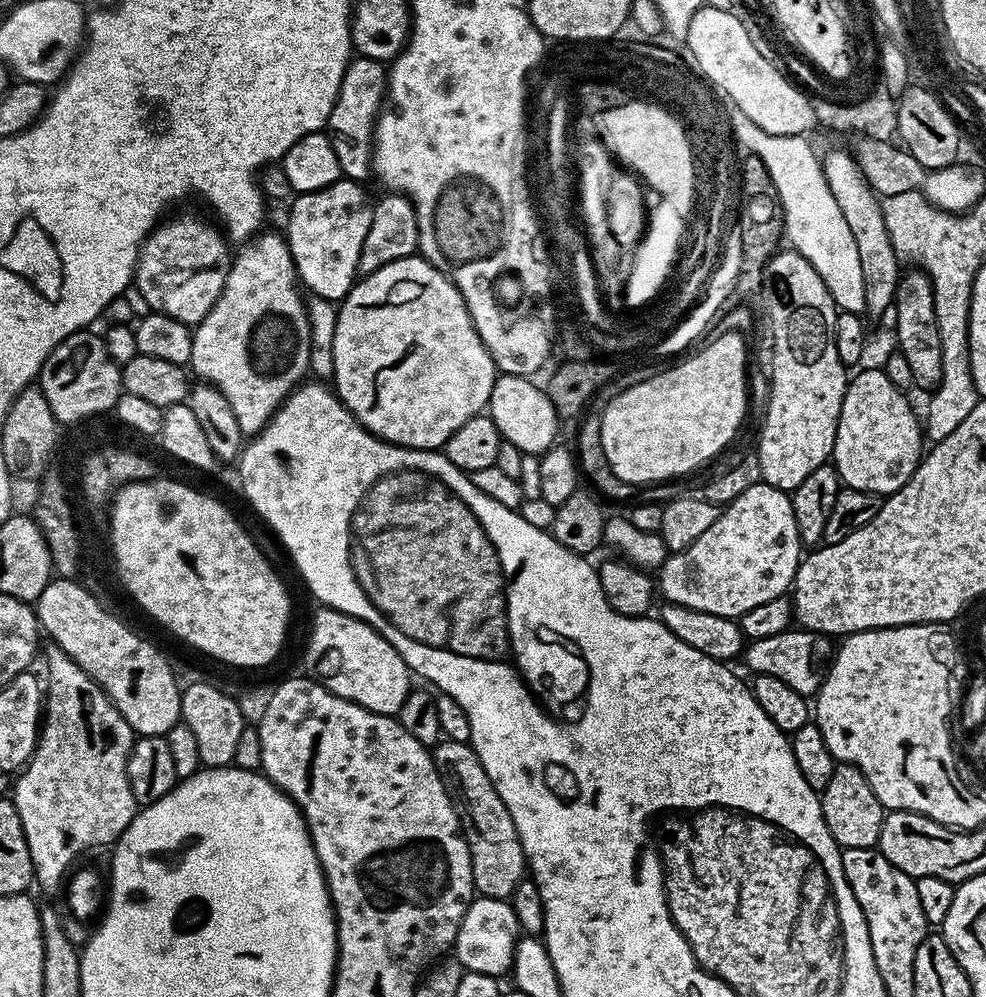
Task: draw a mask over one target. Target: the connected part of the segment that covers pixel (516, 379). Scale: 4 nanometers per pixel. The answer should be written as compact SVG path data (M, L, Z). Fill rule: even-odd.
M497 375L494 390L490 390L486 412L492 417L494 426L498 426L501 437L507 443L518 446L520 452L539 457L557 443L558 417L547 391L541 385L539 388L532 383L536 382L527 376Z

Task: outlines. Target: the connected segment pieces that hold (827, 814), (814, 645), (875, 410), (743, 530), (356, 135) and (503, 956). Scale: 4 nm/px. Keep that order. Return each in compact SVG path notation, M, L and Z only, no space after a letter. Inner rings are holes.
M837 763L834 774L830 774L830 782L826 782L819 797L826 826L841 849L876 848L879 845L886 809L882 802L878 802L878 794L870 790L866 774L862 774L855 764Z
M789 630L782 634L773 634L770 638L758 638L751 641L742 653L742 660L756 676L782 678L790 690L798 690L805 698L815 697L820 691L825 671L834 652L834 644L821 632L807 630Z
M883 367L868 368L865 372L853 375L848 382L848 388L842 398L842 410L838 418L838 430L832 447L831 463L834 465L843 487L854 490L866 490L875 496L887 498L896 492L914 474L926 452L926 436L922 431L922 420L912 409L905 393L894 382L890 382Z
M761 482L750 486L746 494L727 505L702 538L695 540L686 550L669 555L668 561L658 569L658 592L669 604L702 610L706 614L739 618L754 610L754 606L762 606L762 602L785 595L792 587L801 559L802 545L794 522L791 495Z
M362 55L348 61L346 74L342 74L342 86L338 98L330 110L326 131L338 154L338 166L347 179L367 181L372 172L372 150L376 135L376 122L382 111L388 90L388 74L385 65Z
M477 895L468 905L458 926L454 956L467 971L504 978L511 973L517 939L518 925L511 903L508 900Z

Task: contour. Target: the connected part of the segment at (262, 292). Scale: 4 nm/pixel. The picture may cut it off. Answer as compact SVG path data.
M264 230L241 248L244 249L237 256L235 253L231 257L228 277L218 302L214 302L210 314L195 325L190 368L200 375L197 377L203 383L213 384L222 394L226 394L226 402L230 402L230 410L234 410L238 426L245 437L251 438L268 425L288 395L307 377L304 375L312 360L314 337L310 334L306 300L303 295L300 297L301 289L287 239L281 233L279 236L276 232Z

